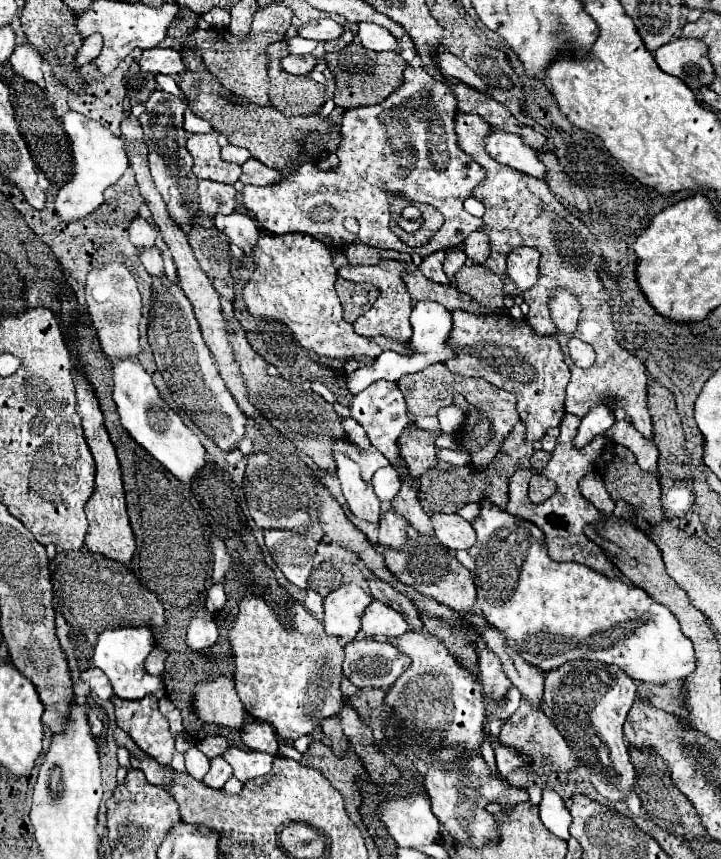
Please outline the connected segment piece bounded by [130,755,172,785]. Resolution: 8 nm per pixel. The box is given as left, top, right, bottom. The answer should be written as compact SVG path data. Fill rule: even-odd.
M134 755L130 757L130 761L132 761L132 767L134 769L142 769L146 773L146 779L152 785L170 783L170 777L172 777L172 769L170 767L162 767L154 759L142 759L142 761L138 761Z

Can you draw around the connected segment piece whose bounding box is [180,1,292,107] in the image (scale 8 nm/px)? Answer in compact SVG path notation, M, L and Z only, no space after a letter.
M276 1L254 13L252 29L246 35L246 39L236 41L234 45L222 45L222 29L196 29L180 43L180 49L190 49L198 57L202 57L206 69L220 81L220 85L226 91L238 97L246 97L250 103L264 107L270 103L268 75L266 75L266 65L268 65L266 47L274 41L280 41L286 35L290 21L292 21L292 11L282 1Z

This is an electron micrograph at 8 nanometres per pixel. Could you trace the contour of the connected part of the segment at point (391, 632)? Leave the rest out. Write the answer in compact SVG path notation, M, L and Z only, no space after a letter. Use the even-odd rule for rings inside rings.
M374 599L366 607L366 613L362 615L360 631L366 637L376 637L376 635L382 635L382 637L400 637L400 635L404 635L408 631L408 623L390 605Z

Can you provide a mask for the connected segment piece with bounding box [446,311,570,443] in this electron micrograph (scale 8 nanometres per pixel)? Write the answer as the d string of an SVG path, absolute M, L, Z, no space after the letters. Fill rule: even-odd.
M452 311L454 319L454 331L450 335L450 343L454 343L456 359L446 361L448 369L456 375L466 377L482 377L492 385L498 385L518 399L518 415L522 423L526 425L526 443L536 443L542 439L542 435L548 431L548 427L558 427L564 417L564 397L566 397L566 385L570 381L570 371L564 365L562 351L558 349L558 343L552 337L538 337L530 325L524 321L516 321L510 315L496 315L496 317L476 317L464 311Z

